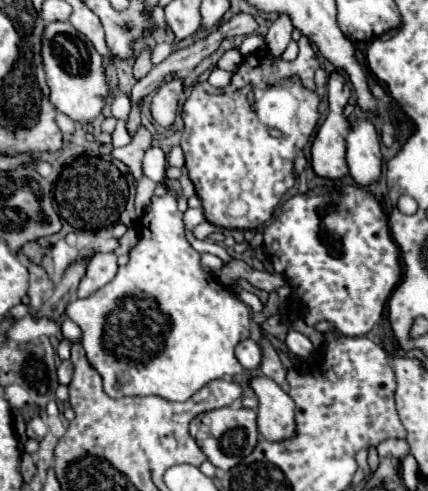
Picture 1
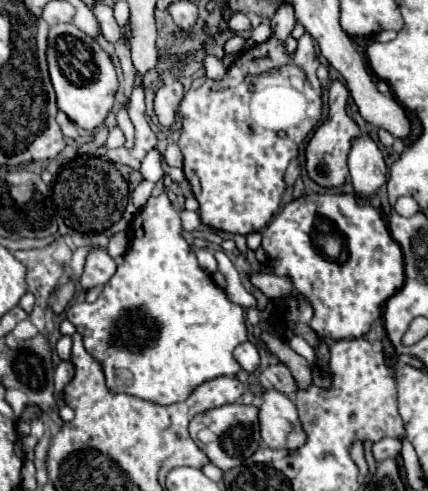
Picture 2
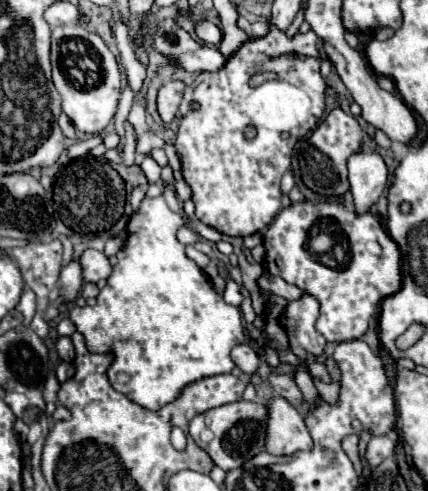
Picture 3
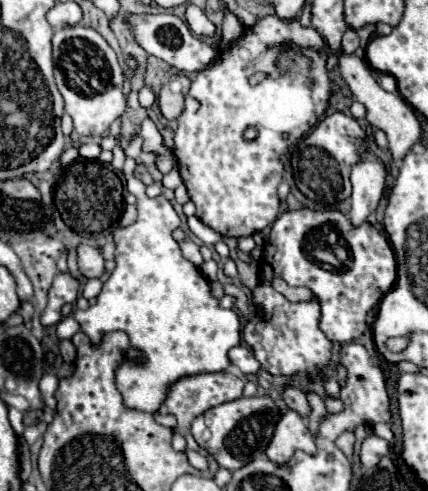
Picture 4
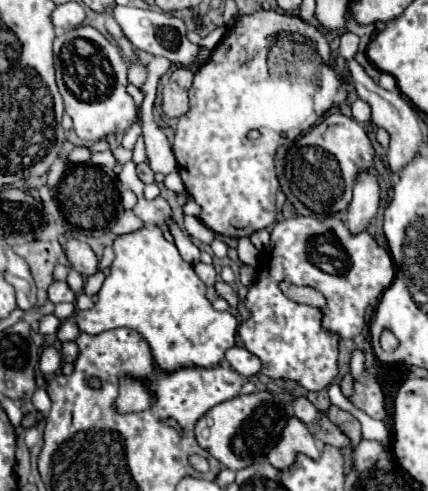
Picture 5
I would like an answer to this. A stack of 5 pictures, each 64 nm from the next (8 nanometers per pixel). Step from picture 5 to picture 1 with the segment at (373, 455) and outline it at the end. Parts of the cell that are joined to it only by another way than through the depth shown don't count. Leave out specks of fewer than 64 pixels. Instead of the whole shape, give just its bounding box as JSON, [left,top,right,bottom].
[376,438,410,460]

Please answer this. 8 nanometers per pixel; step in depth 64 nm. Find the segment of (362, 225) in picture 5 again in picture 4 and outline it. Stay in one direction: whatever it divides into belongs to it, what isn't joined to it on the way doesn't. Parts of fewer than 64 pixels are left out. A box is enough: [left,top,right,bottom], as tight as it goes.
[350,160,386,226]

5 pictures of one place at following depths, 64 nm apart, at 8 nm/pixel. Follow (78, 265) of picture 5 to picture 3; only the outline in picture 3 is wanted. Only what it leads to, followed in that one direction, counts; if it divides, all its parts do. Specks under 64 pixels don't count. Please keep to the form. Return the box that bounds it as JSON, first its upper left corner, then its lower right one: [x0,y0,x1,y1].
[80,248,112,282]

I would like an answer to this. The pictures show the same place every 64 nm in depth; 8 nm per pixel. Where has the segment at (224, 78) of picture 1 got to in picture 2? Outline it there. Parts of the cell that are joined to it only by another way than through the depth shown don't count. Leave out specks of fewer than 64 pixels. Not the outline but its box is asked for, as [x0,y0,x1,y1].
[202,54,226,80]

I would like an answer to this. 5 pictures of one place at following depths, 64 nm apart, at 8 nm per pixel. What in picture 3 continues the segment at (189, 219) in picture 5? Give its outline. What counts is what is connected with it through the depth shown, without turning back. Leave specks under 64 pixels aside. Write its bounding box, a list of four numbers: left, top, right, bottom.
[192,220,222,244]

